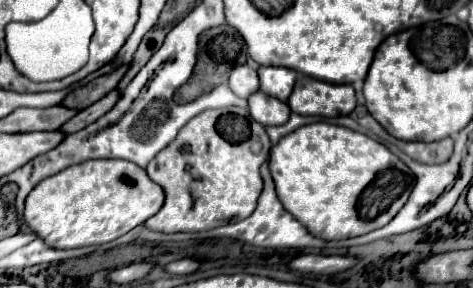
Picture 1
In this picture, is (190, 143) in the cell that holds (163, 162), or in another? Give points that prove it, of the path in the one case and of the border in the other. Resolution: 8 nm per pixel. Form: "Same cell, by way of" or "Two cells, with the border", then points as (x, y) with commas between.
Same cell, by way of (173, 147)

